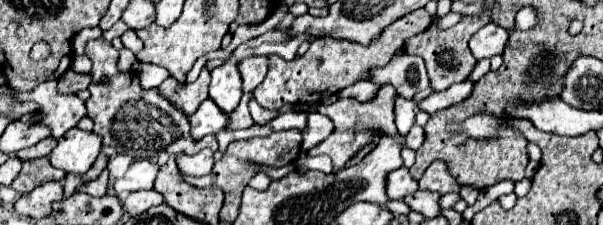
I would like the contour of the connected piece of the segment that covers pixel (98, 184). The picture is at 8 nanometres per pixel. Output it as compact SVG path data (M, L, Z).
M105 170L99 178L95 178L93 182L85 182L79 186L81 192L87 192L91 196L103 196L107 192L107 176L109 176L109 170Z

